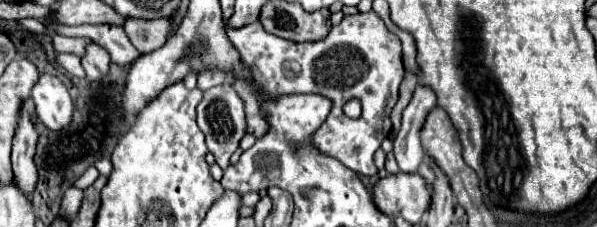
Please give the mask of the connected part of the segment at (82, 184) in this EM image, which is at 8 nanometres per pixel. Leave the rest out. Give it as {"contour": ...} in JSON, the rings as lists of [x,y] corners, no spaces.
{"contour":[[[92,166],[92,168],[88,168],[88,170],[80,176],[80,180],[76,180],[76,184],[74,184],[74,186],[78,186],[78,188],[86,190],[90,184],[94,184],[94,180],[96,180],[98,176],[100,176],[100,174],[98,174],[98,170]]]}

